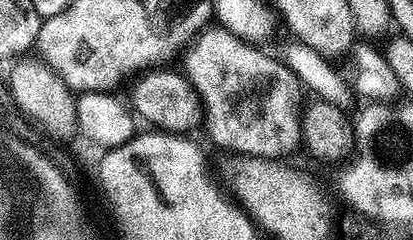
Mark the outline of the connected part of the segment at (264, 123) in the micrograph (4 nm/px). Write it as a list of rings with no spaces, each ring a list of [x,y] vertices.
[[[220,25],[211,26],[204,31],[185,54],[186,67],[184,74],[191,85],[198,91],[204,106],[204,131],[210,134],[210,139],[218,147],[244,155],[256,155],[261,159],[281,160],[290,157],[303,142],[303,120],[298,119],[298,107],[290,96],[290,91],[302,91],[303,83],[296,73],[286,65],[281,58],[273,59],[262,52],[261,46],[245,43],[231,31],[226,31]]]

